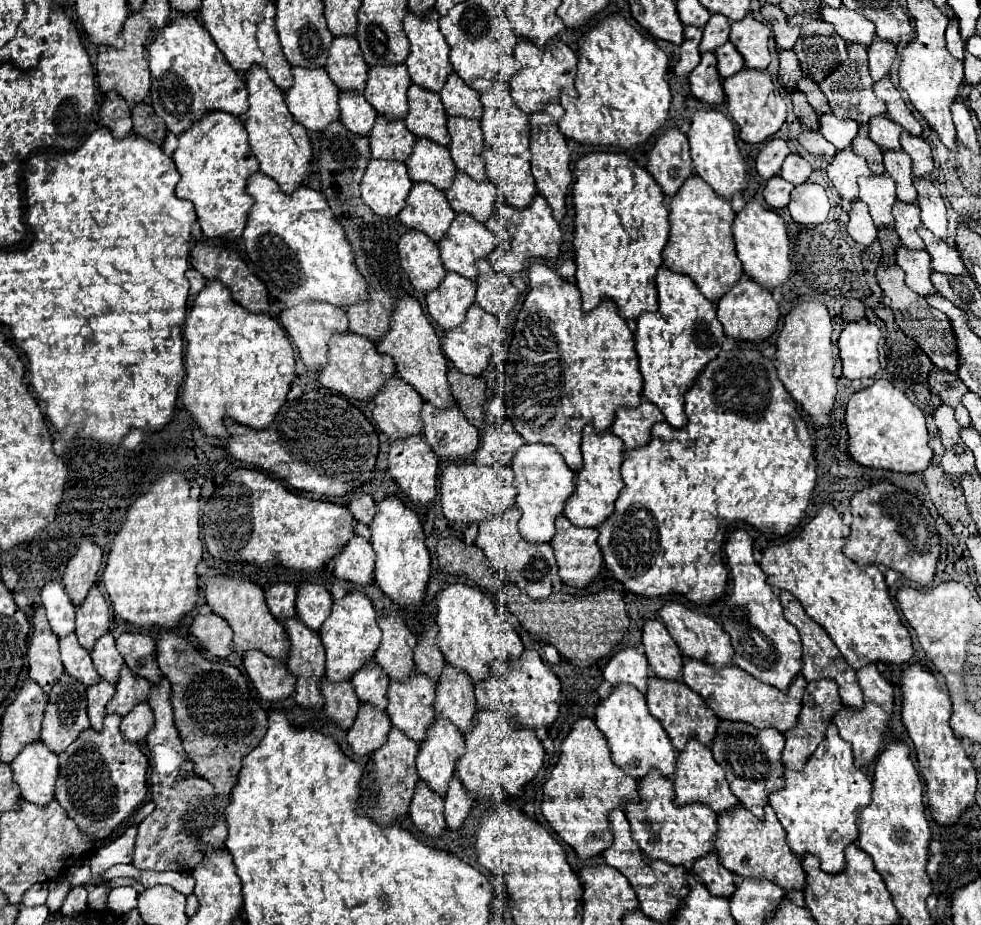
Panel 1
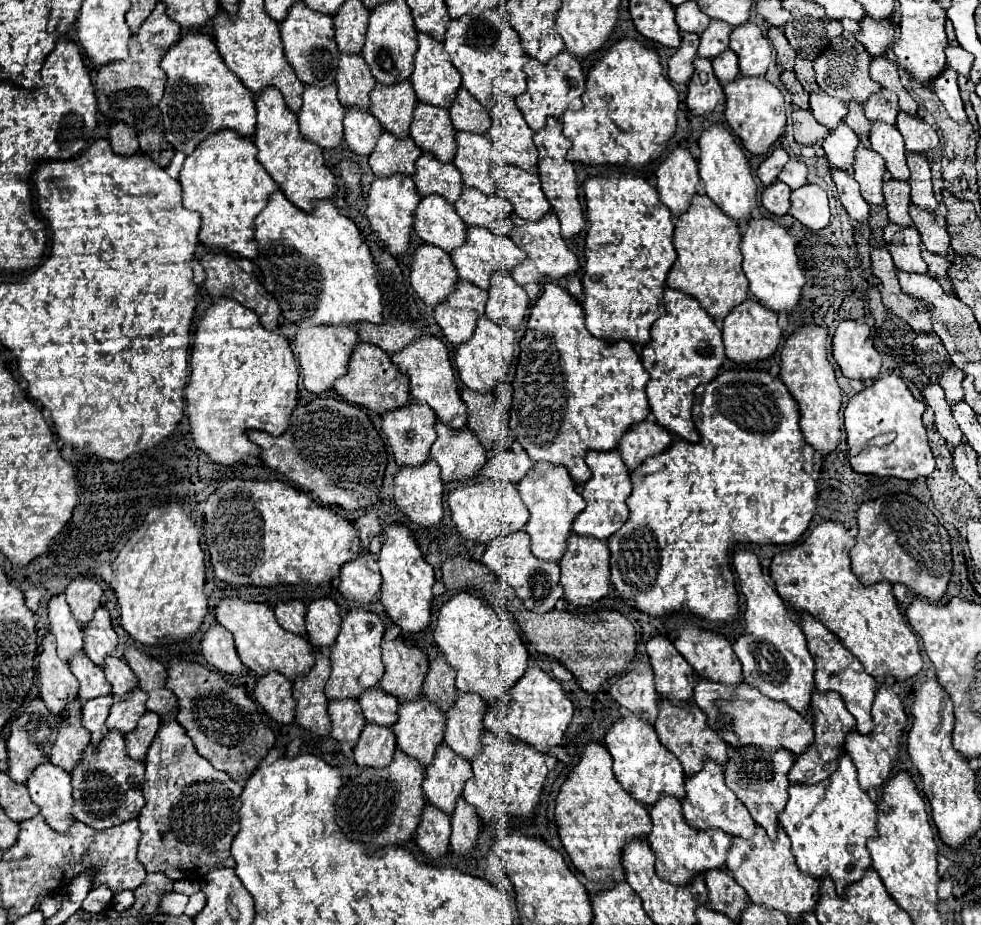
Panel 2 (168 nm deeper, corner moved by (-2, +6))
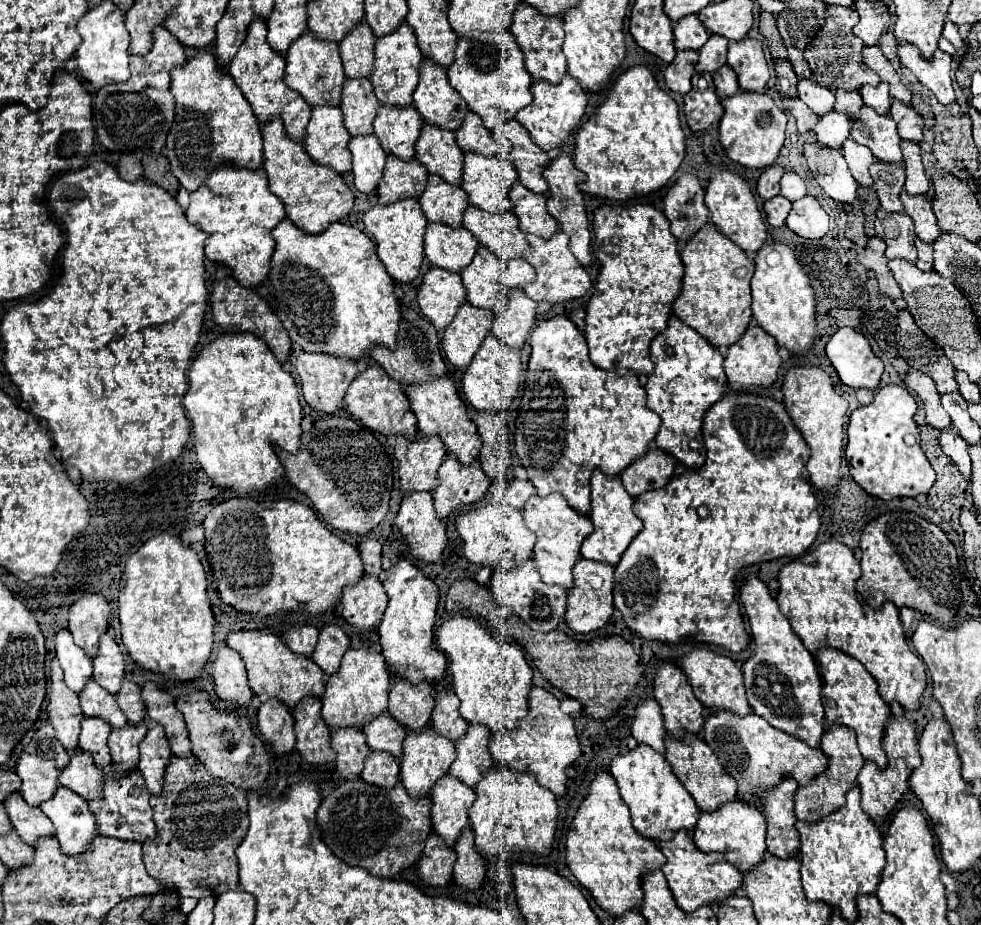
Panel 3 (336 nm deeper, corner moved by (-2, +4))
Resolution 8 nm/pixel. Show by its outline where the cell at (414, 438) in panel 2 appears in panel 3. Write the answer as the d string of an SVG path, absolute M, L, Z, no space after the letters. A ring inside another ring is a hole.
M419 435L415 441L397 437L395 459L399 461L401 493L411 495L415 491L435 491L439 485L437 471L445 459L445 447L439 439Z

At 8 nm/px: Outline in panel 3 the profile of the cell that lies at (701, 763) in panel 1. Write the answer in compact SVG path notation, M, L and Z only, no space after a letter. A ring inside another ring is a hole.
M731 801L715 813L701 813L699 815L699 823L693 833L693 841L699 851L723 853L731 865L735 865L741 873L747 873L763 861L763 855L767 851L765 831L767 831L767 821L765 821L763 813L755 811L755 807L747 807L745 803Z

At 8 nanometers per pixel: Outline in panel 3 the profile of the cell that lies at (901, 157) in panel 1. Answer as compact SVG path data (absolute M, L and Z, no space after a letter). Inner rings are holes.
M863 105L859 115L851 123L851 137L871 149L877 159L889 163L903 163L901 159L901 137L897 135L895 121L889 115L879 115L873 107Z

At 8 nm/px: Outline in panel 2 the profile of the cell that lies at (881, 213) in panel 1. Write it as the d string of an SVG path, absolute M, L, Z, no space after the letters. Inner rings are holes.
M859 147L855 151L853 177L861 185L861 195L869 205L885 205L883 201L883 183L885 183L885 161L879 153Z

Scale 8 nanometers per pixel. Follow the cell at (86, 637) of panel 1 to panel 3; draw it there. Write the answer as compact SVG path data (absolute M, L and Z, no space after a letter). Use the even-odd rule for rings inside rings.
M103 633L99 655L93 659L93 679L105 691L115 695L125 677L125 661L119 645L109 633Z

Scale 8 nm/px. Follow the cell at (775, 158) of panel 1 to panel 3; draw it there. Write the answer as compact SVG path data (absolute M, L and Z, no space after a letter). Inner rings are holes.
M771 165L761 173L761 177L757 181L757 193L761 199L767 201L767 199L773 199L775 195L779 195L779 179L783 173L785 173L785 169L781 165Z

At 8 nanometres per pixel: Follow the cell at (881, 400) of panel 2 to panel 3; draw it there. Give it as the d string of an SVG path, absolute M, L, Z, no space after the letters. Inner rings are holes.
M885 385L883 389L875 393L875 399L871 405L865 405L853 411L851 421L849 421L849 443L847 443L845 457L851 465L849 469L851 477L863 491L867 491L867 495L891 501L895 497L927 495L929 489L933 487L935 471L919 447L919 431L913 421L915 411L917 411L917 403L913 395L901 385Z

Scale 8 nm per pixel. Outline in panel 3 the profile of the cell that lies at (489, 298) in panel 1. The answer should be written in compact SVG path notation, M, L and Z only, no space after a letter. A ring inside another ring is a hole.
M513 289L507 307L495 313L495 337L511 349L523 349L535 327L537 303L533 299L527 299L527 295L521 289Z

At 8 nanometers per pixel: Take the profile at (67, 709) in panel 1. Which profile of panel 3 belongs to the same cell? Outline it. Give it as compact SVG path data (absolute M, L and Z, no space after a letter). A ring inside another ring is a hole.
M73 751L69 767L63 769L63 775L59 777L59 785L75 791L83 799L101 799L103 797L103 781L105 773L95 767L91 761L91 755L85 751Z

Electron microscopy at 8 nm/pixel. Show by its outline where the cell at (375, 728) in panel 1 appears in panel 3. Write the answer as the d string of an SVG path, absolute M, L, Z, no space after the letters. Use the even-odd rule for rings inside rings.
M371 751L365 763L365 769L361 773L361 779L365 783L371 783L383 789L393 789L399 781L399 765L391 755Z

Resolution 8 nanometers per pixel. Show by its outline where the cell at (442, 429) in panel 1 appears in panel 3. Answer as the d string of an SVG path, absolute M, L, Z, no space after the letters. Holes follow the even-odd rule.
M447 455L443 467L439 467L439 487L433 493L437 517L445 521L463 507L479 503L485 497L487 487L489 479L477 461L473 465L459 465L459 461Z

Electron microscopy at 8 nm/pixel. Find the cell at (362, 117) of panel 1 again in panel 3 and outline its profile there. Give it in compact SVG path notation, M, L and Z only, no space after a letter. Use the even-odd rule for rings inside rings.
M375 135L351 137L349 151L353 157L355 187L365 195L375 195L387 159L387 153L379 145L379 139L375 139Z

